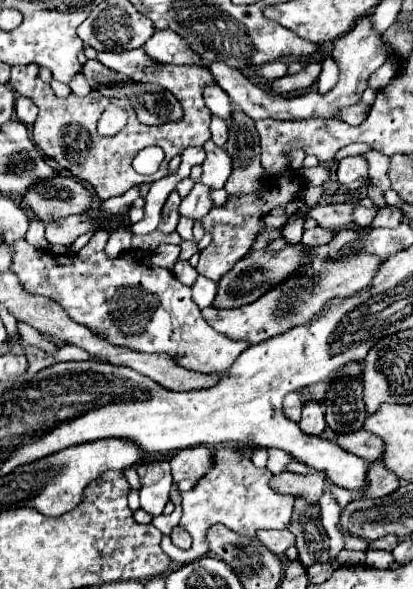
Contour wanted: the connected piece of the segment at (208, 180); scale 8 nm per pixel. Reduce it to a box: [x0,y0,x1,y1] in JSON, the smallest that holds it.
[200,143,232,189]

